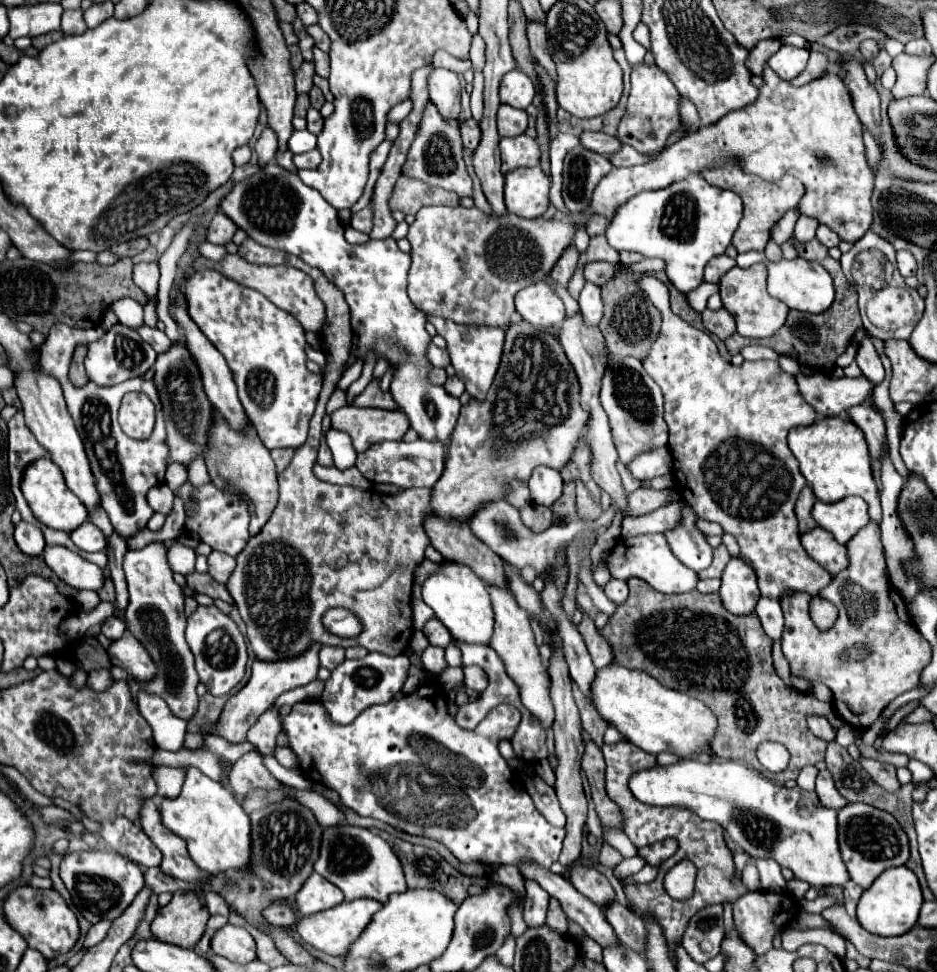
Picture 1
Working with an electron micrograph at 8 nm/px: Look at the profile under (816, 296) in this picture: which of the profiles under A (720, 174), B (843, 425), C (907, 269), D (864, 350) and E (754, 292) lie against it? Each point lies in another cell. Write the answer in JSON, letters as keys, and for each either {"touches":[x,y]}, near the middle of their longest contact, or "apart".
{"A":{"touches":[751,250]},"B":"apart","C":"apart","D":"apart","E":{"touches":[766,282]}}

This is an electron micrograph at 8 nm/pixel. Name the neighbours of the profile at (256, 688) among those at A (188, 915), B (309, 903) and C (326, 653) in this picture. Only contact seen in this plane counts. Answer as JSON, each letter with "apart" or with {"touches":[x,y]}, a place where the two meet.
{"A":"apart","B":"apart","C":{"touches":[317,656]}}

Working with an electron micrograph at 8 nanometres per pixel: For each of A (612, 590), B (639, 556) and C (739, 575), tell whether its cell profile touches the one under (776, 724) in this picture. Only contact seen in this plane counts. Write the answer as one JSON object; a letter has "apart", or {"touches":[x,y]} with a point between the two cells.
{"A":{"touches":[628,594]},"B":{"touches":[658,590]},"C":{"touches":[729,610]}}

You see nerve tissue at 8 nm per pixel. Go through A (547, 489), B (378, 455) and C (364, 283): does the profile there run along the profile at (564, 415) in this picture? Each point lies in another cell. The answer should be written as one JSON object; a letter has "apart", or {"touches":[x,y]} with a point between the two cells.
{"A":{"touches":[542,465]},"B":{"touches":[443,468]},"C":{"touches":[455,427]}}

